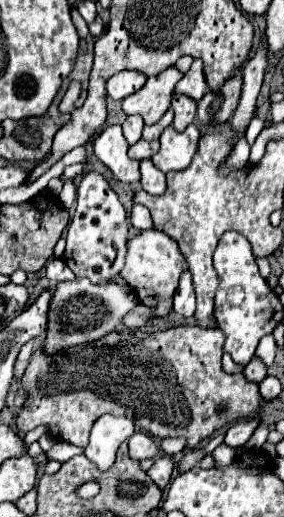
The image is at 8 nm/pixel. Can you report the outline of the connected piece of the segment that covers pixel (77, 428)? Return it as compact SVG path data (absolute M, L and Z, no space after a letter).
M182 324L152 334L140 330L108 334L98 342L76 346L74 350L62 350L62 354L56 354L54 358L46 358L38 348L20 378L26 390L26 404L18 414L16 424L22 432L48 424L56 438L84 448L92 424L108 412L112 416L134 420L136 428L142 428L152 436L180 436L186 440L186 448L194 448L234 420L256 418L262 408L264 398L258 392L256 382L248 382L242 374L226 374L222 370L220 360L224 354L224 342L225 336L216 326L204 328L198 324Z

